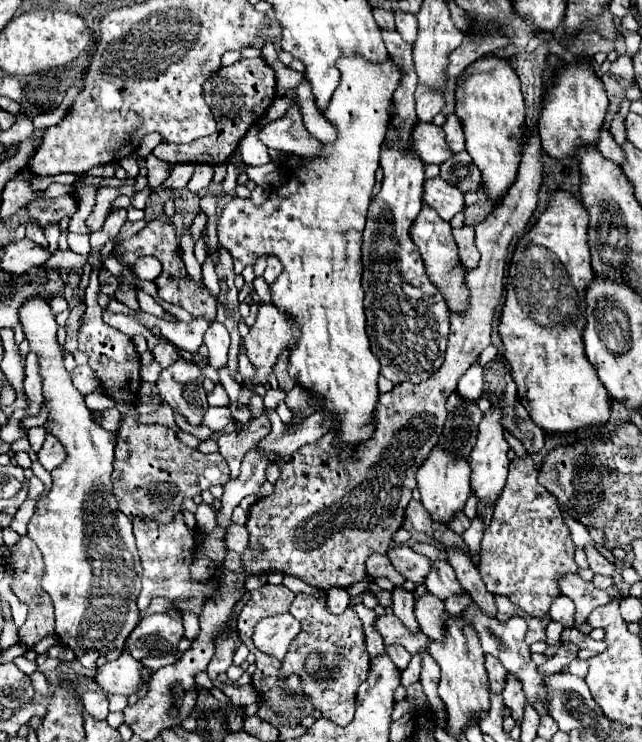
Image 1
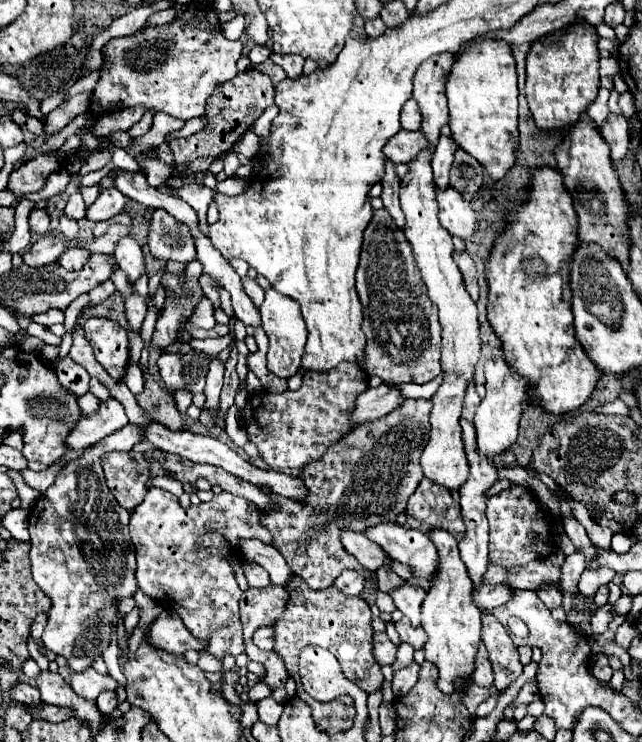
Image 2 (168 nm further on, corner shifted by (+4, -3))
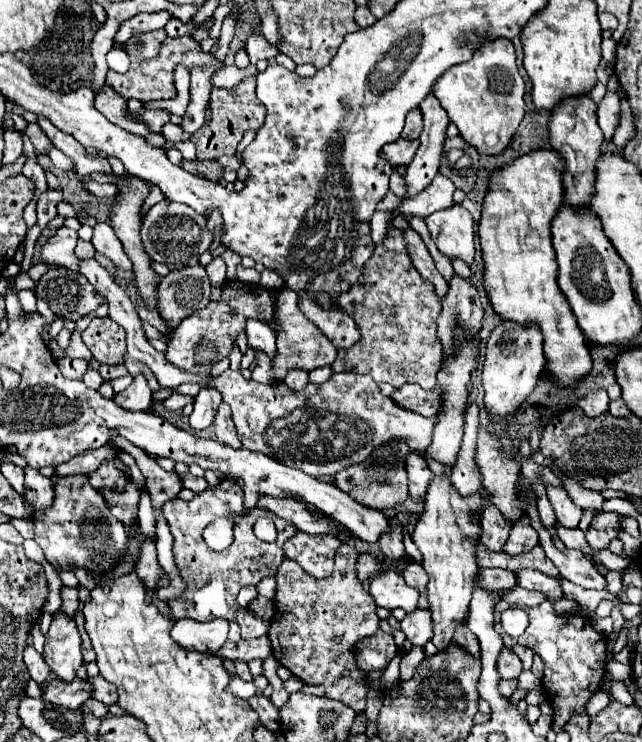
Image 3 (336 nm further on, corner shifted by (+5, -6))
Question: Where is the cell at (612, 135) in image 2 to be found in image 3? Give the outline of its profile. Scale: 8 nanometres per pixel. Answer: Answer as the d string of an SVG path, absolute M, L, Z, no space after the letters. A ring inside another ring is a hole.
M607 90L605 98L597 104L597 118L599 118L599 126L605 134L607 140L613 138L613 132L619 124L619 96L617 92Z

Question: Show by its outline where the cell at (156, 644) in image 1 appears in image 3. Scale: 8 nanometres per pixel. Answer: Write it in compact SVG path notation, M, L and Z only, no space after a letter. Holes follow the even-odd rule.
M183 618L175 622L171 630L171 638L179 646L189 650L217 652L225 644L227 632L229 632L229 622L223 618L211 622L197 622L191 618Z

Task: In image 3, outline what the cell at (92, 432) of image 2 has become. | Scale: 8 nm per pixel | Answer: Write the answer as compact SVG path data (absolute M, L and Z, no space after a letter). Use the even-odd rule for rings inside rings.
M143 374L135 376L131 386L127 390L123 390L121 394L117 394L113 400L125 408L125 410L135 410L135 412L141 412L141 410L147 410L149 404L151 404L151 394L153 390L149 388L147 384L147 378Z

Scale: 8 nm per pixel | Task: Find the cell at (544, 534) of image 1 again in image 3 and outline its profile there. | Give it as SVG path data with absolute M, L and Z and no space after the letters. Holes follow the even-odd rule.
M487 506L481 518L481 529L481 544L499 552L509 538L511 524L501 516L501 512L495 506Z

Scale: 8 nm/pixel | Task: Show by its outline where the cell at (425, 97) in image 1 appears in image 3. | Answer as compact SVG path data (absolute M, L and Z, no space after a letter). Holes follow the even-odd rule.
M415 108L415 110L411 110L411 112L407 114L407 122L405 122L405 128L403 128L403 132L401 132L401 138L415 140L415 138L419 138L421 130L423 130L423 116L421 116L421 112Z

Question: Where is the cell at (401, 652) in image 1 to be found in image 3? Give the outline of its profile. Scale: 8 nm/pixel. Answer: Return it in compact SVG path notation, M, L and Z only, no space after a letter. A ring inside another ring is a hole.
M377 630L373 636L363 638L355 646L355 662L363 672L385 670L385 666L397 656L397 646L393 636Z

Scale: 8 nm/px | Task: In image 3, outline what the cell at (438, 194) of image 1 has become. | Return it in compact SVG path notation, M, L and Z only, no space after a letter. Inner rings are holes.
M455 204L451 208L433 212L425 222L431 232L431 240L443 256L459 258L469 266L475 262L473 218L469 210Z

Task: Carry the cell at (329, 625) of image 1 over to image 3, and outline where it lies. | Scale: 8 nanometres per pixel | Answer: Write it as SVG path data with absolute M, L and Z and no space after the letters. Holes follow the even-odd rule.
M341 544L335 554L335 568L329 578L315 580L313 576L305 574L297 562L291 558L285 558L279 566L279 572L275 576L277 580L277 594L275 594L275 616L269 626L269 640L275 658L279 664L289 668L297 678L301 678L305 684L321 684L327 690L327 698L341 700L343 704L351 706L357 714L365 710L365 672L361 672L353 662L353 646L363 640L365 636L371 636L379 630L379 616L377 616L377 604L373 602L373 596L363 588L363 584L357 578L357 564L359 552L351 544Z

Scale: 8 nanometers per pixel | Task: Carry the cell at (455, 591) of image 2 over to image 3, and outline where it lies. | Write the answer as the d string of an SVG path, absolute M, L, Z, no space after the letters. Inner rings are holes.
M447 474L433 476L425 502L423 514L411 534L415 546L423 554L423 568L429 574L429 612L433 616L433 642L439 650L451 644L455 626L465 622L469 614L469 600L473 592L477 566L477 540L481 534L479 520L473 522L473 510L481 510L481 494L461 496L453 490Z

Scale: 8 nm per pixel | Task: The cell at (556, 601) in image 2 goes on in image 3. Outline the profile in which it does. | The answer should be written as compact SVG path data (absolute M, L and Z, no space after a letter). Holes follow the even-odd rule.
M515 570L515 578L517 578L517 584L525 590L539 590L543 594L547 594L551 600L559 600L563 598L563 592L561 592L561 586L559 586L559 578L551 578L543 572L537 572L537 570Z

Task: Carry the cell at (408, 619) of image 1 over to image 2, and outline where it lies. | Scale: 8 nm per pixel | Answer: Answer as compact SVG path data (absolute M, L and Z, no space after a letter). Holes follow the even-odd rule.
M388 565L380 567L380 569L376 571L376 577L378 577L378 587L380 587L380 591L384 591L384 593L388 593L388 595L390 595L390 591L394 591L394 587L400 587L400 585L404 583L404 579L400 579L396 573L392 573Z

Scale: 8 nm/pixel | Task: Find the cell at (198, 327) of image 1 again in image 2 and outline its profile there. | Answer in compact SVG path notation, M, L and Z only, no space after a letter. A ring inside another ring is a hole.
M202 295L202 303L194 309L194 315L190 315L188 323L192 323L196 329L212 329L216 325L214 321L214 307L206 295Z

